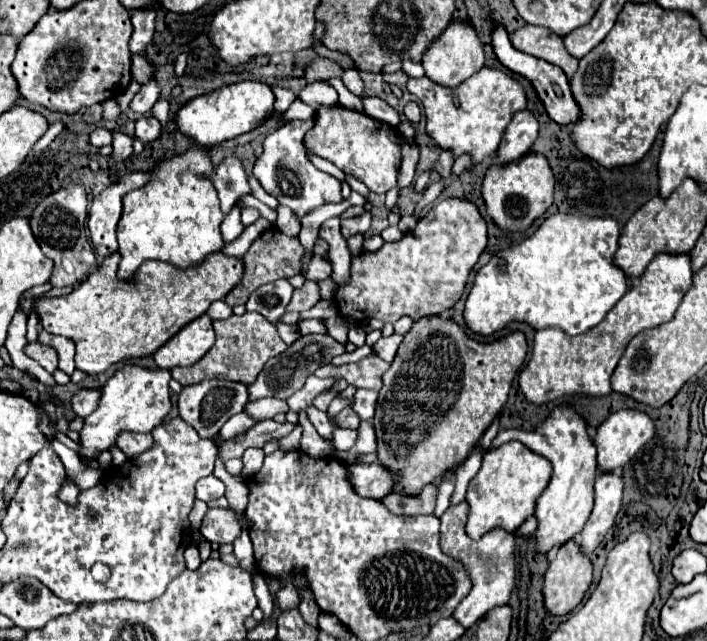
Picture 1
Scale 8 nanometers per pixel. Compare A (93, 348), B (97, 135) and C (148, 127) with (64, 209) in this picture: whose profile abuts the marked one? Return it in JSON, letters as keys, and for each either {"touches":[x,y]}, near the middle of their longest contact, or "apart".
{"A":{"touches":[86,277]},"B":"apart","C":"apart"}

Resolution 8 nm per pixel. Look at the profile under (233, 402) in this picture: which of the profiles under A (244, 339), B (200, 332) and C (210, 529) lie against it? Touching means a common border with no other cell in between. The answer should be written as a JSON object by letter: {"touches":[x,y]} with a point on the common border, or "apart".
{"A":{"touches":[217,379]},"B":"apart","C":"apart"}

